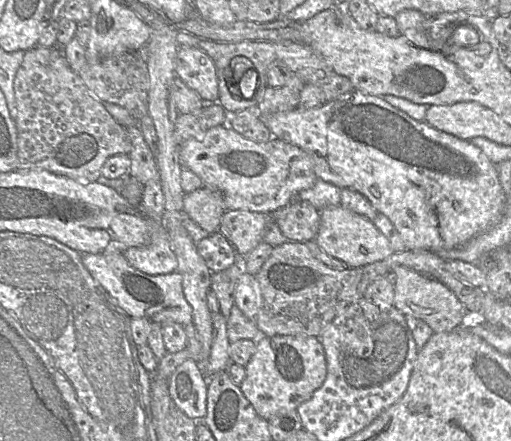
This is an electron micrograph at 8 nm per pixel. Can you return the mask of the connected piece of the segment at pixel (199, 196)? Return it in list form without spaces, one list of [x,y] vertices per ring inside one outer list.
[[[204,186],[183,198],[184,215],[209,233],[218,230],[225,211],[221,193]]]

